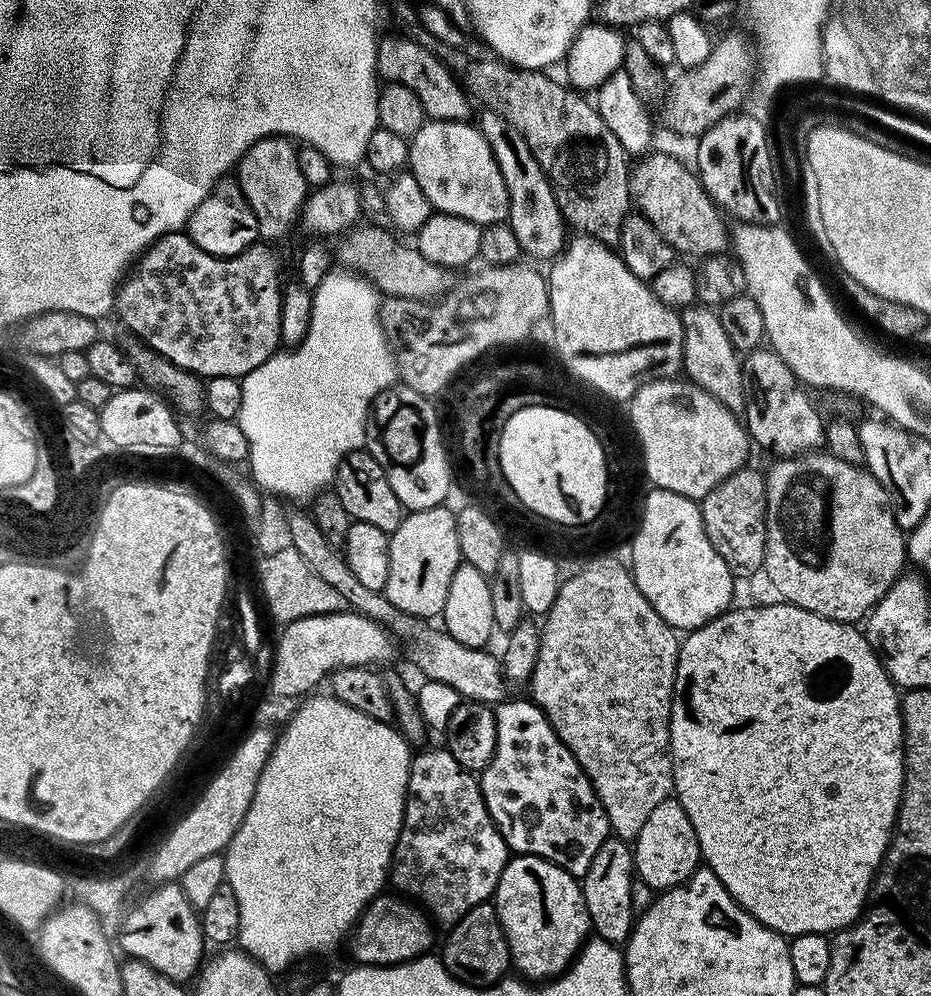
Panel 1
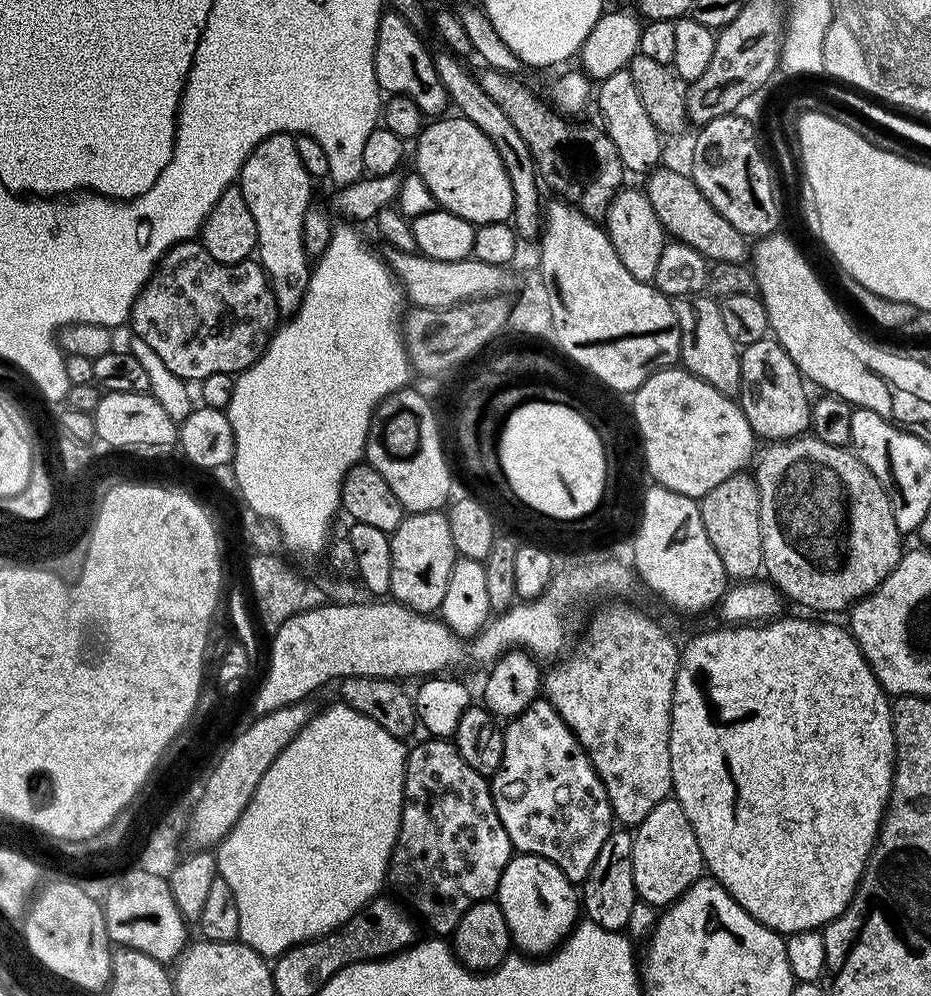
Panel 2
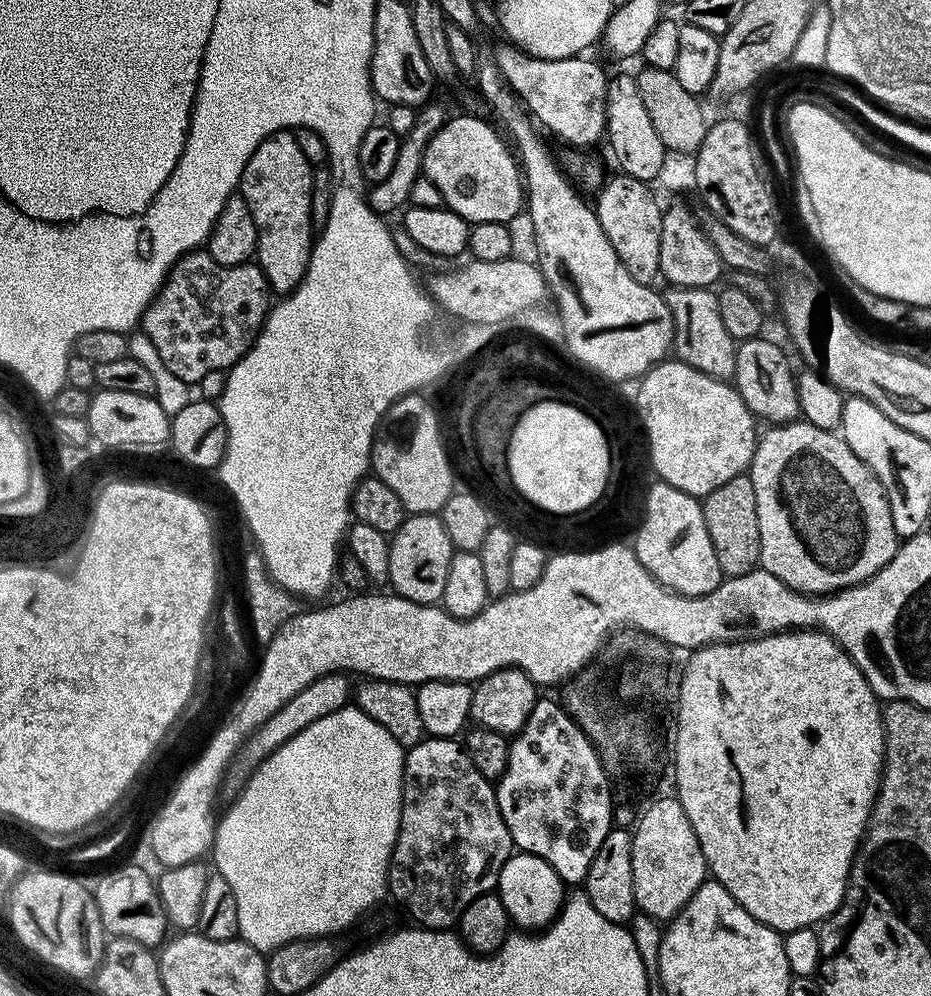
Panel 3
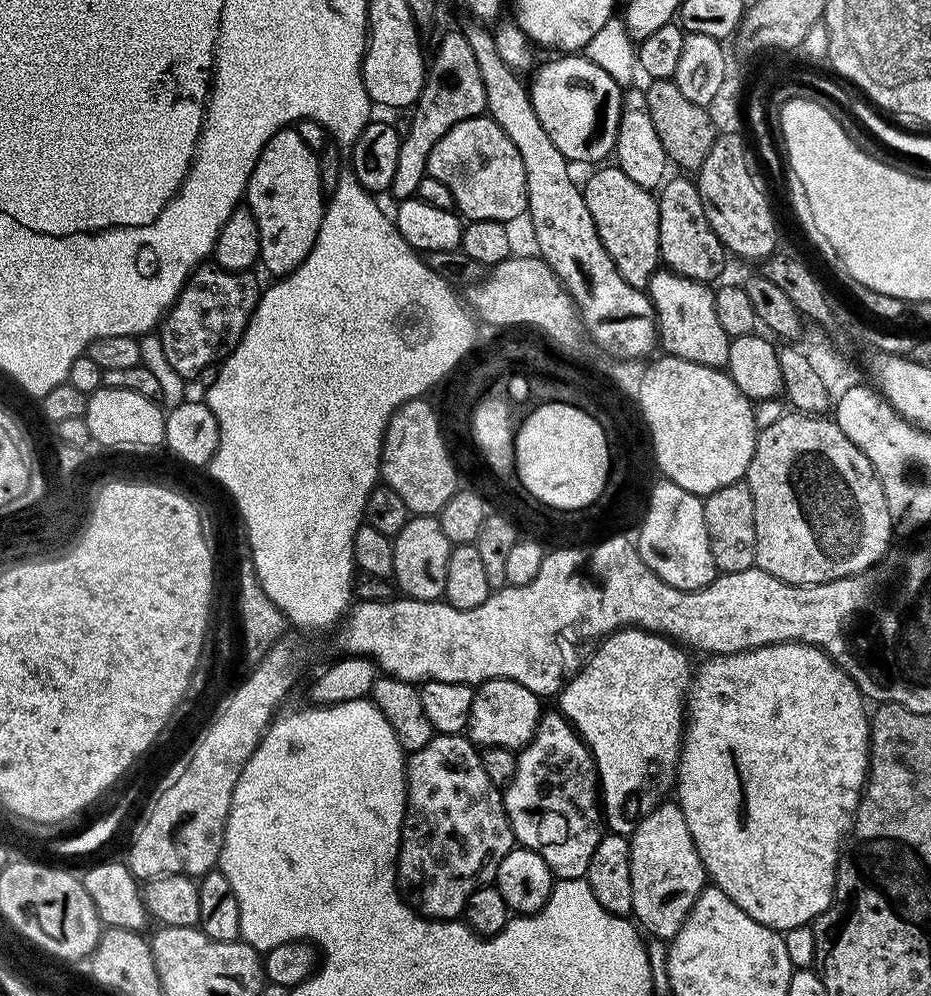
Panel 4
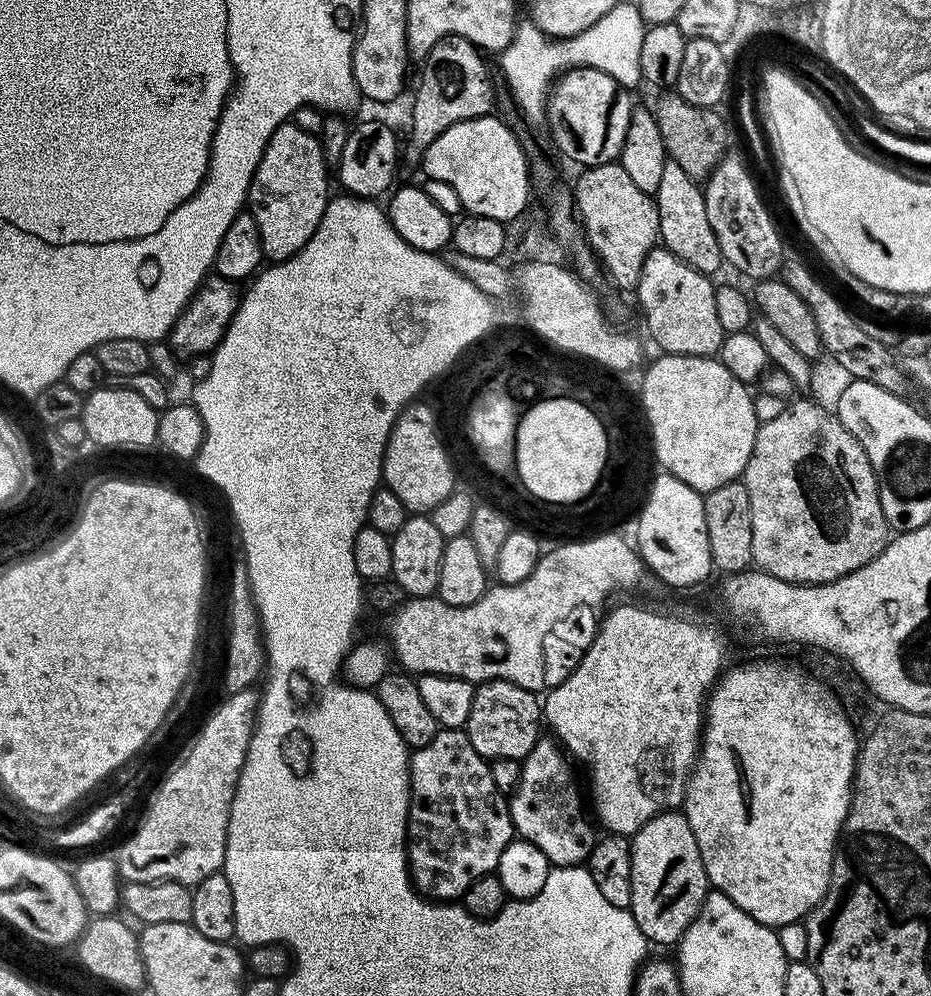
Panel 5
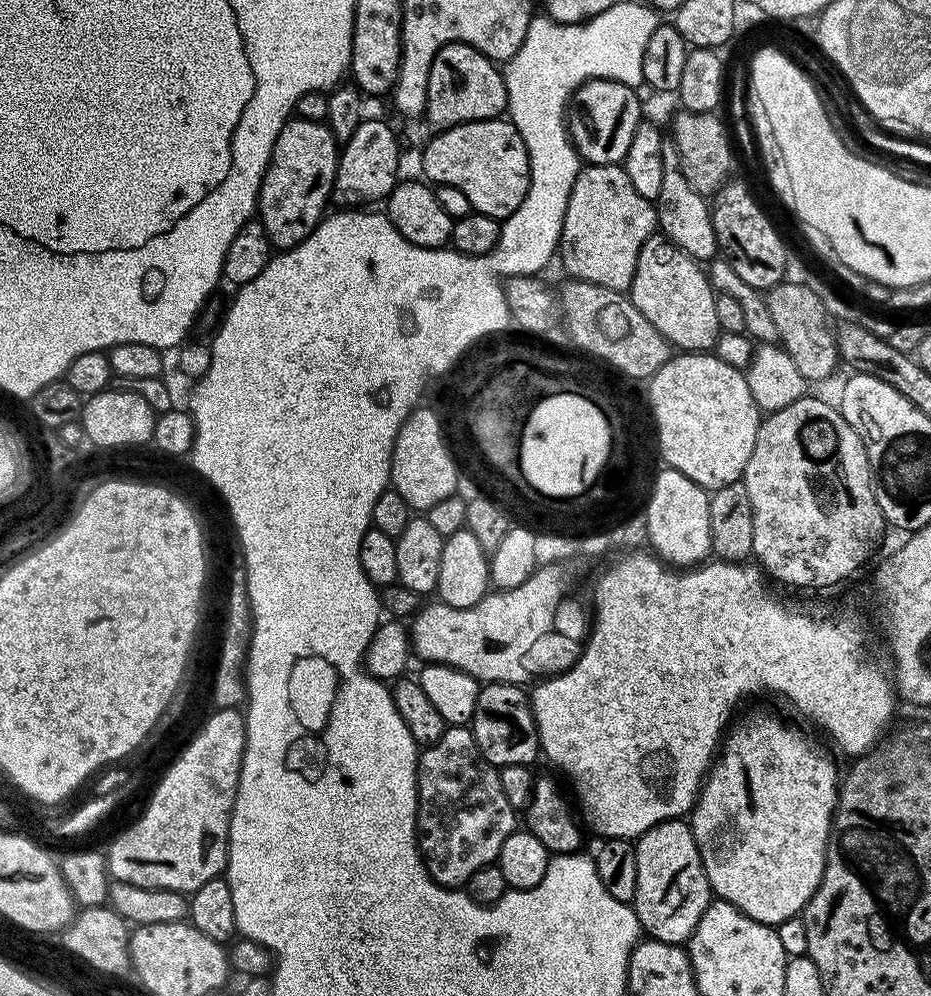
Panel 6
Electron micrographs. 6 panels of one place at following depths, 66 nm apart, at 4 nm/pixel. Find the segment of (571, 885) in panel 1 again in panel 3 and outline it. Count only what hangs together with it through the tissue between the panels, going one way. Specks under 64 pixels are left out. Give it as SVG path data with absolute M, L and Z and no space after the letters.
M517 851L502 866L498 895L502 906L506 906L509 921L520 927L517 929L543 930L560 915L566 899L566 885L542 858Z

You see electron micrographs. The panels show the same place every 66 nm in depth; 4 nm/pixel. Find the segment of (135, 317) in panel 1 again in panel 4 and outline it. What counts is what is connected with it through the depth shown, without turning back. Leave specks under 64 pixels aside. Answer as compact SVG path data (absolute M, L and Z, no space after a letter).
M205 262L192 271L184 284L184 289L180 291L178 298L158 325L158 335L166 358L180 376L199 377L205 370L219 365L229 351L236 347L260 300L262 284L252 280L252 275L251 271L227 272L224 268L216 267L212 262Z

